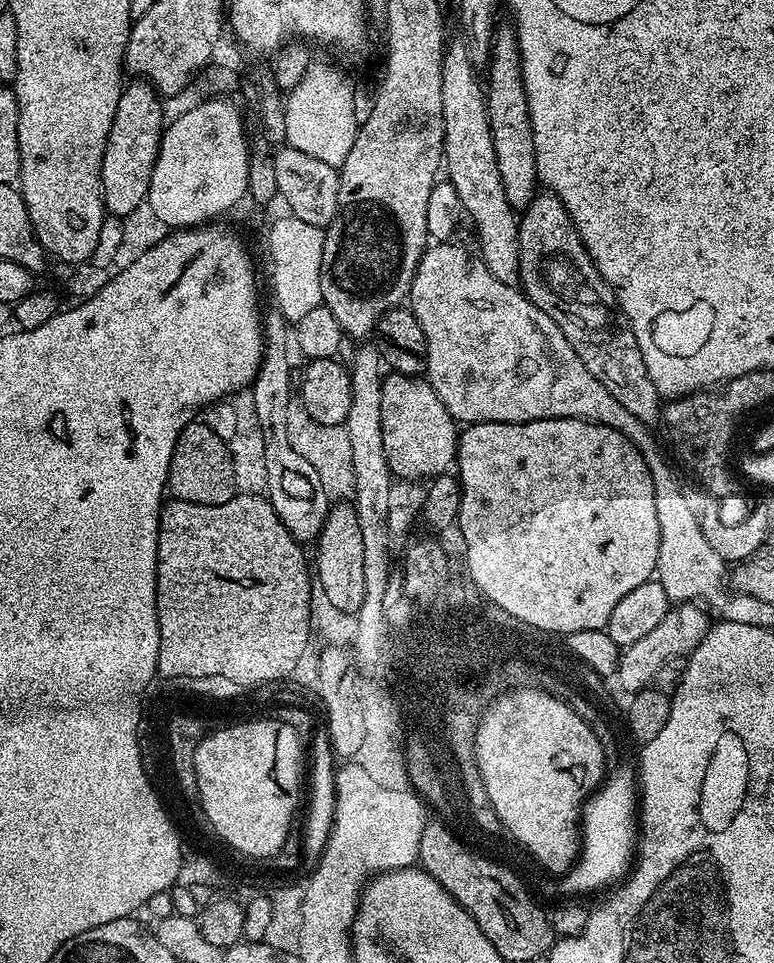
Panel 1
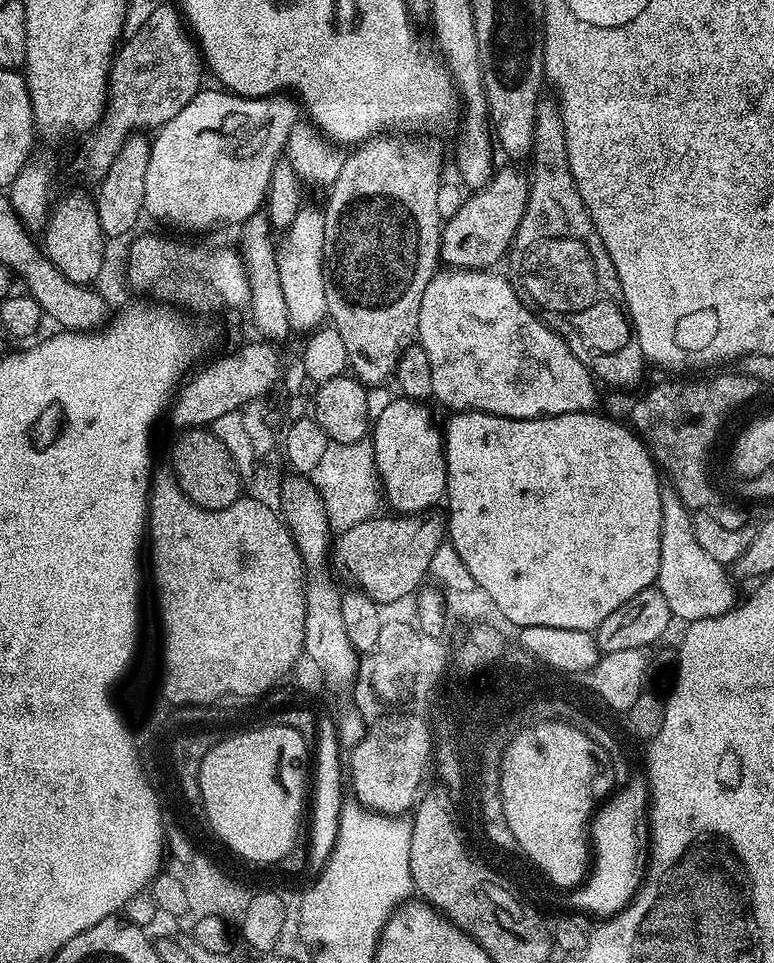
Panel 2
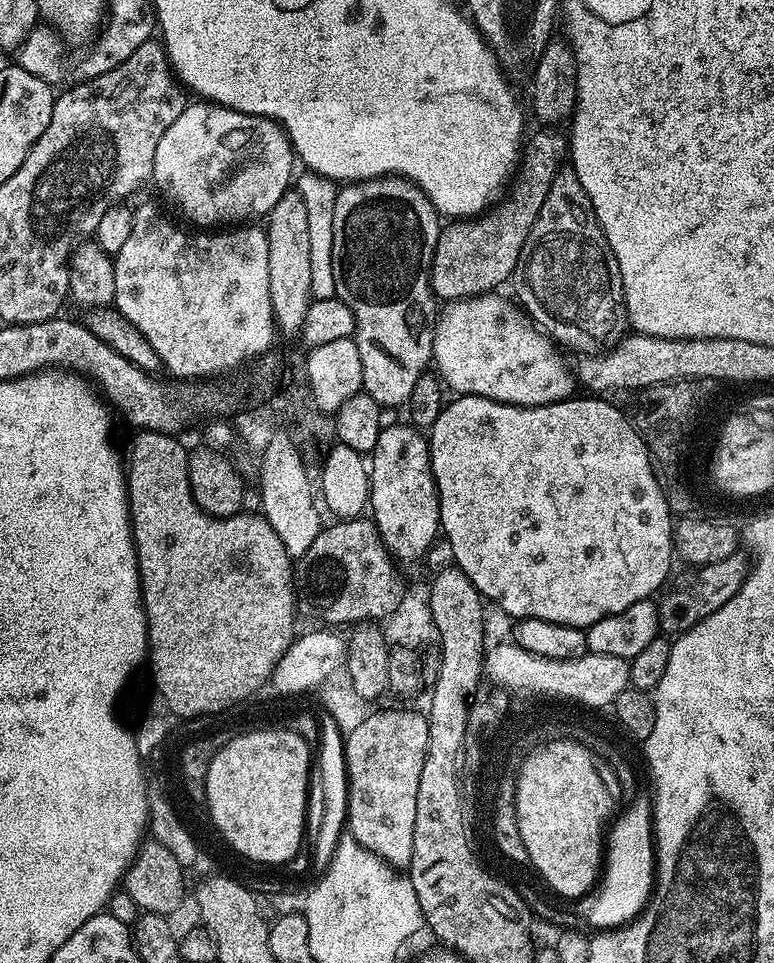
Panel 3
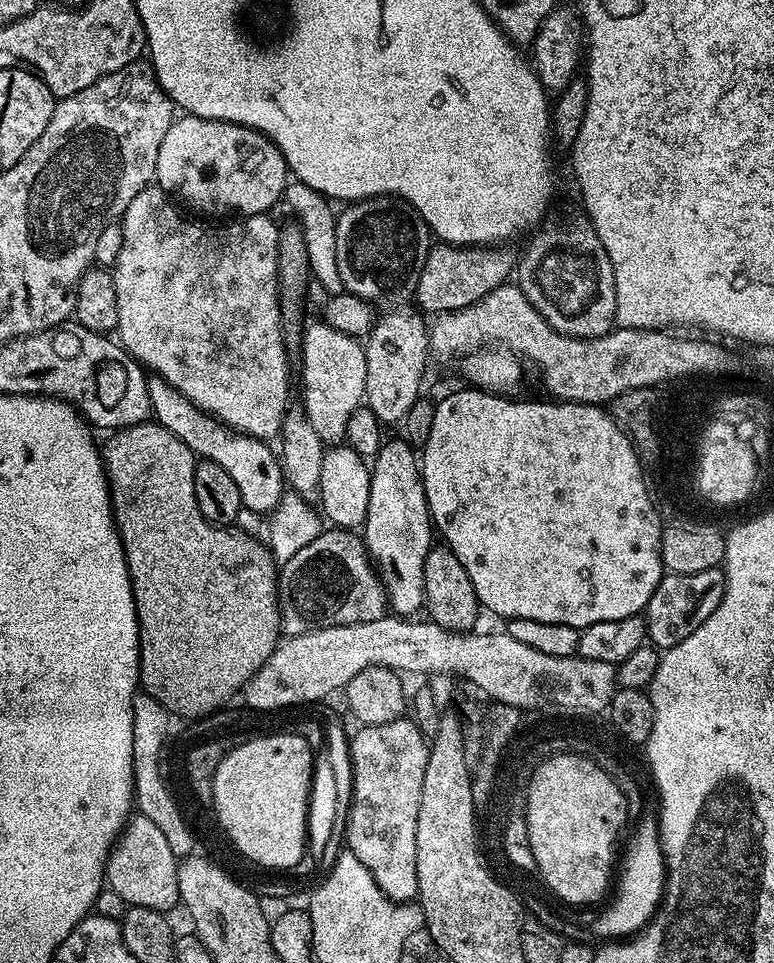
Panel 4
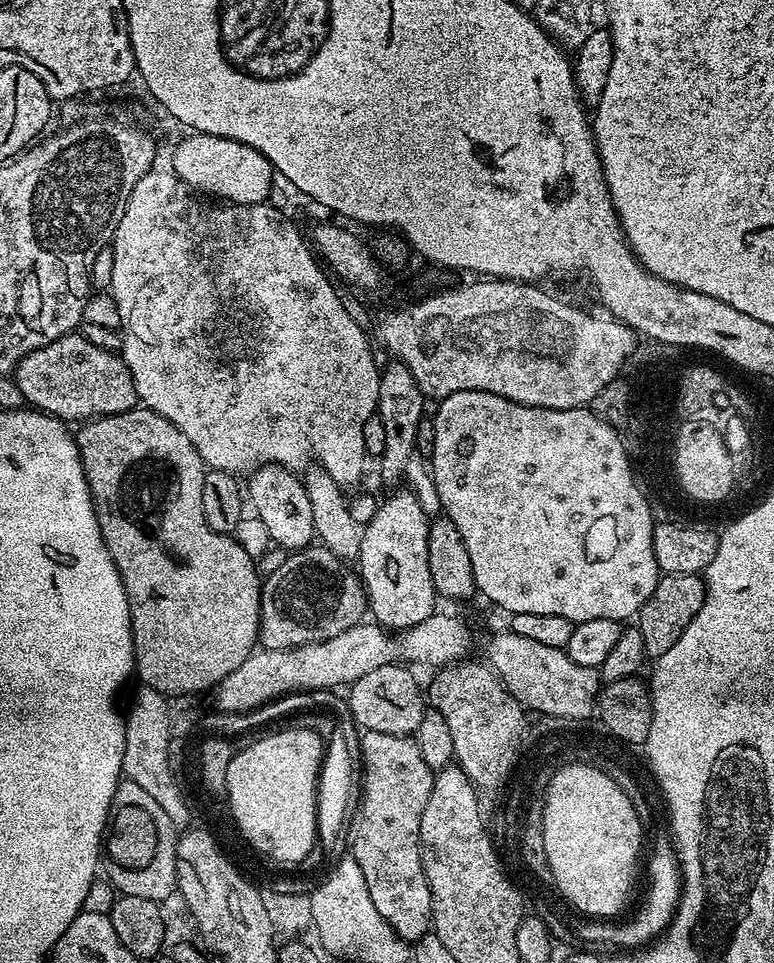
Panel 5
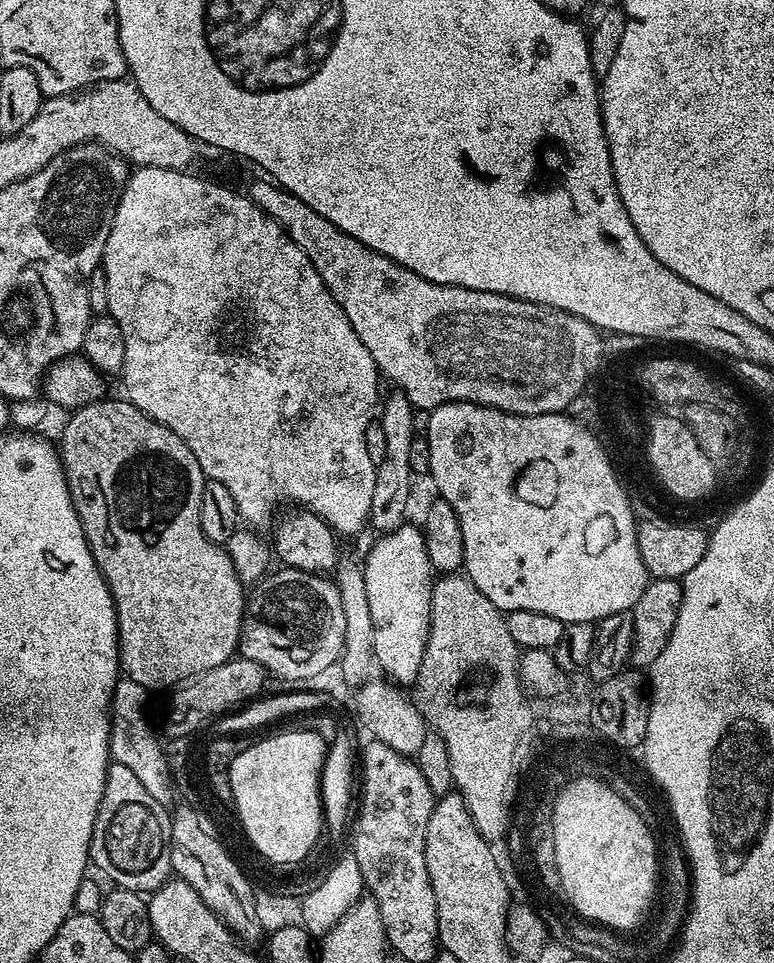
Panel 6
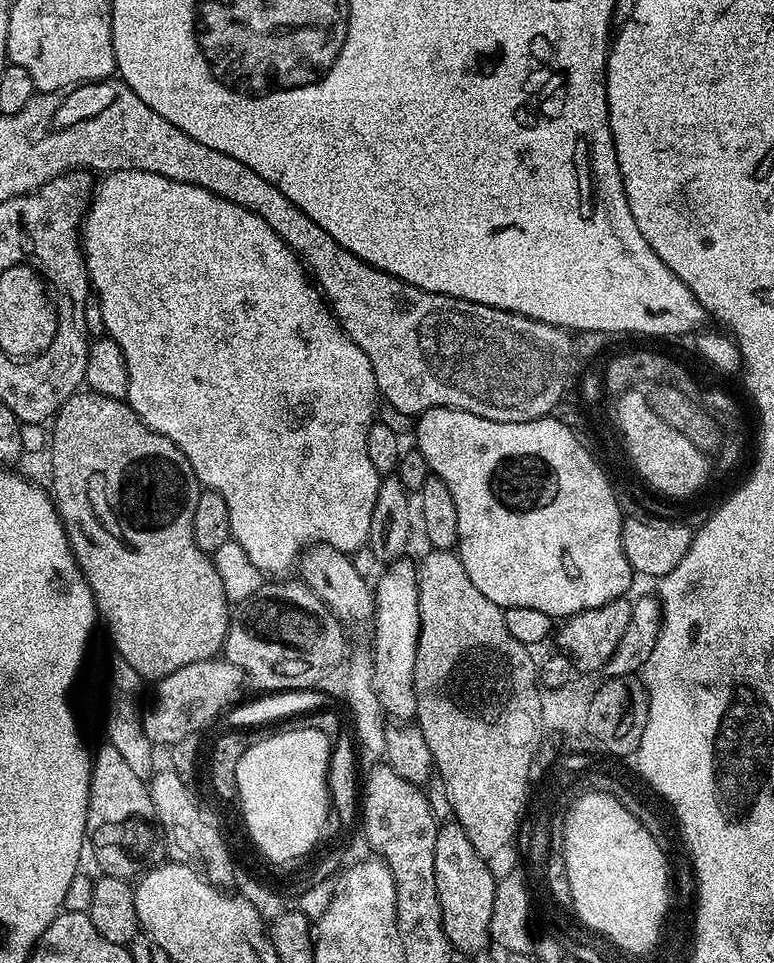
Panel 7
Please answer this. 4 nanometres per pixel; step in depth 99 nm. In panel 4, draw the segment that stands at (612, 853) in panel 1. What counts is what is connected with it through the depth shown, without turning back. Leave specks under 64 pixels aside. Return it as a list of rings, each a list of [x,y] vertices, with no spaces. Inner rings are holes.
[[[653,813],[652,815],[647,814],[639,817],[635,825],[635,828],[637,827],[636,835],[629,842],[627,839],[624,848],[626,852],[624,854],[623,851],[622,854],[614,888],[620,894],[620,896],[615,896],[618,899],[618,904],[600,920],[590,916],[590,908],[588,908],[588,916],[584,916],[584,920],[592,926],[591,935],[595,937],[626,938],[635,934],[652,919],[653,914],[663,903],[664,888],[667,884],[667,868],[664,852],[661,849],[659,821]]]

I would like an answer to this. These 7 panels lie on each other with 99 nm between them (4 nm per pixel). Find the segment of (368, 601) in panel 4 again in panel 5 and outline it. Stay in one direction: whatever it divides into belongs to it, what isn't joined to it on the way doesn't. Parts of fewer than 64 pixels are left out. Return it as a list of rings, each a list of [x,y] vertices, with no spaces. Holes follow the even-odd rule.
[[[325,546],[301,548],[289,555],[280,570],[266,577],[267,591],[268,588],[272,591],[276,601],[272,604],[272,613],[269,616],[267,613],[260,625],[259,643],[265,649],[291,649],[304,645],[305,637],[292,636],[292,612],[312,627],[313,641],[329,640],[361,623],[366,616],[366,593],[359,575],[355,571],[348,572],[348,568],[347,563],[337,559]]]

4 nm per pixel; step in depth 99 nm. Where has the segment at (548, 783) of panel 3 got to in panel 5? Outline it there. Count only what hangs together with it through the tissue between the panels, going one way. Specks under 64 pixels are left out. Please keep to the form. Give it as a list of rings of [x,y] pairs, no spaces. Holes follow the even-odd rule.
[[[568,768],[564,769],[564,772],[557,776],[556,780],[553,780],[551,791],[548,796],[548,807],[543,809],[541,814],[542,836],[545,840],[546,858],[550,866],[550,874],[552,875],[551,883],[556,886],[557,890],[573,904],[573,909],[576,912],[585,911],[587,913],[597,912],[612,912],[616,909],[617,904],[621,901],[626,904],[629,903],[630,894],[628,891],[632,888],[632,883],[636,880],[636,863],[641,863],[642,843],[639,841],[640,830],[637,827],[636,818],[632,813],[632,808],[629,808],[628,800],[624,800],[624,796],[617,792],[617,788],[612,784],[611,780],[605,779],[598,772],[593,771],[591,768]]]

